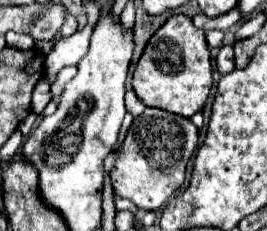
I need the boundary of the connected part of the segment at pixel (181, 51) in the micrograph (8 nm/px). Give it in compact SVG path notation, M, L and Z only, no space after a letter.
M172 16L150 38L150 42L148 42L138 66L136 66L136 72L134 72L134 78L132 78L132 86L134 86L134 92L138 94L138 98L146 106L162 108L166 112L172 112L172 114L178 114L178 116L186 116L186 118L192 118L196 112L202 112L202 108L204 108L204 104L208 100L210 88L212 88L210 50L208 50L206 38L204 38L204 30L194 28L192 20L188 16Z

